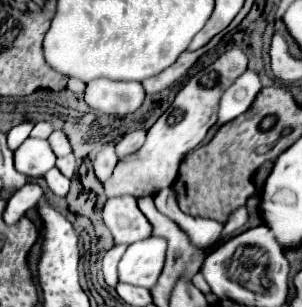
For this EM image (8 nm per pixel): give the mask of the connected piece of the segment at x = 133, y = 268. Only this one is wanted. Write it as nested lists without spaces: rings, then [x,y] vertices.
[[[146,237],[144,241],[136,241],[132,243],[124,257],[120,259],[120,265],[118,265],[118,275],[120,275],[120,281],[122,283],[130,283],[130,285],[140,285],[140,287],[146,287],[146,289],[152,289],[162,273],[162,267],[164,267],[164,257],[166,257],[166,247],[168,243],[162,239],[162,237]]]

